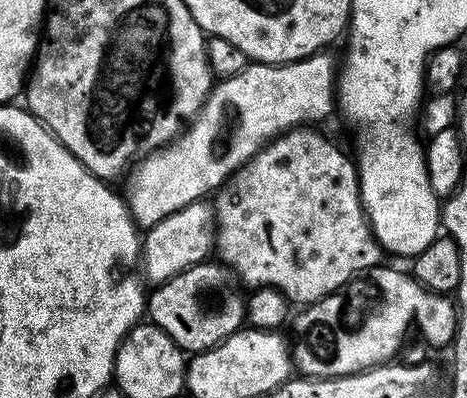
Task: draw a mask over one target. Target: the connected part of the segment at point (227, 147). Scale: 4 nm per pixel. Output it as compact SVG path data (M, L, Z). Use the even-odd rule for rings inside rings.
M325 51L312 53L301 61L288 61L286 65L249 63L243 71L239 71L239 75L220 78L209 90L209 98L197 116L185 126L183 132L169 144L154 149L128 170L124 178L123 197L134 222L147 231L155 223L167 219L167 215L208 198L208 193L216 194L245 162L250 161L273 138L306 123L321 123L317 121L323 120L329 112L334 112L335 82L339 69L327 54Z

